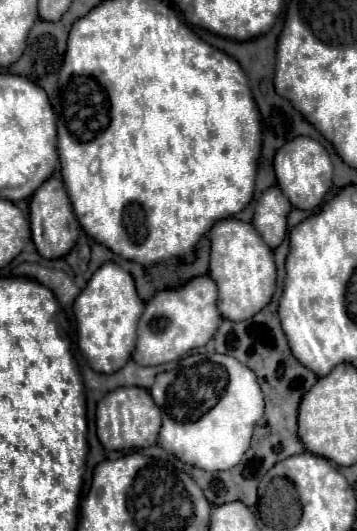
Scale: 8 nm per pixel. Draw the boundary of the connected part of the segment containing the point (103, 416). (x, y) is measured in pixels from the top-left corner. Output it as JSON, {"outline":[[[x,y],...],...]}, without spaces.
{"outline":[[[118,388],[104,396],[96,408],[96,434],[106,450],[134,450],[148,448],[158,442],[162,420],[160,408],[144,388]]]}

